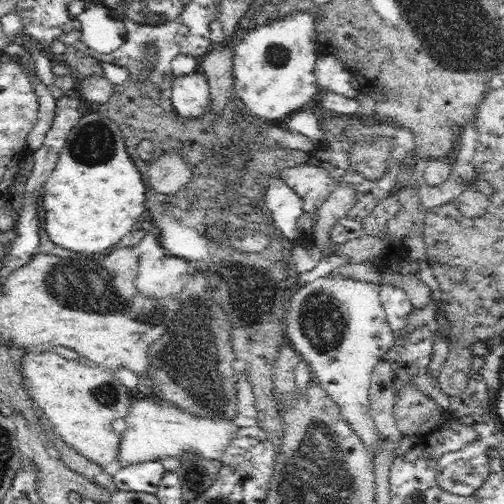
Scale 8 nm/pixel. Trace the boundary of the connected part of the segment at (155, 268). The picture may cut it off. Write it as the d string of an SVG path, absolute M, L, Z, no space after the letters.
M156 230L138 242L138 277L136 289L149 298L175 298L188 282L190 263L170 255L160 242Z

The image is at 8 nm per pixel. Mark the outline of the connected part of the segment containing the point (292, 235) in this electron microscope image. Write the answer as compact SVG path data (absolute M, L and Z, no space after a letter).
M268 177L265 180L264 206L270 211L273 222L288 243L297 237L298 219L303 215L302 198L286 185L280 177Z

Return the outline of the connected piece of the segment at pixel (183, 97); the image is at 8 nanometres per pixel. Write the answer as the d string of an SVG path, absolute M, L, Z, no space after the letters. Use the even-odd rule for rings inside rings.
M198 70L177 76L172 82L170 100L173 112L186 123L205 112L210 102L209 83L205 74Z

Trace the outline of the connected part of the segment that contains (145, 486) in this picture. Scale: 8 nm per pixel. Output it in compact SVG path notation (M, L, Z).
M160 460L126 465L113 476L117 490L155 494L166 472Z

